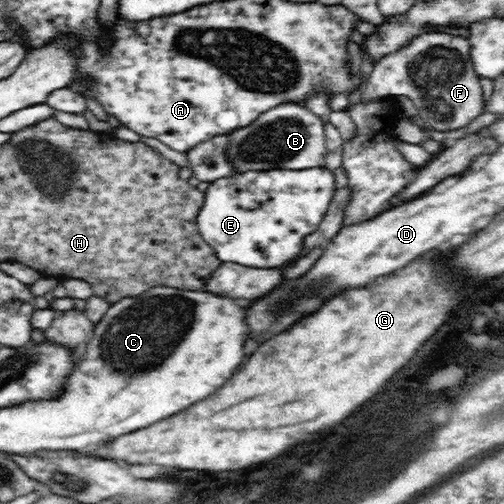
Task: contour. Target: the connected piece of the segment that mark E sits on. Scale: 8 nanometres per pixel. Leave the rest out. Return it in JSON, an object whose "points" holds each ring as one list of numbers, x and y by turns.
{"points":[[326,167,305,168,303,171,276,169,234,172,209,184,204,192,202,209,198,212,198,232,214,250,222,263,236,263,243,267,282,267,305,248,305,238,318,230,335,194,334,173]]}

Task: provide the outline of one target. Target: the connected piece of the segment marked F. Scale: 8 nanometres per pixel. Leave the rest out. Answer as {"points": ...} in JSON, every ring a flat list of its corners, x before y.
{"points":[[427,32,415,36,408,44,376,62,361,99,374,100,376,96,388,94,407,96,414,103,422,122,426,122,426,114,436,114,438,118,446,118,444,130,464,128,484,109,481,78,470,60,470,48,466,37,453,36,451,32]]}

